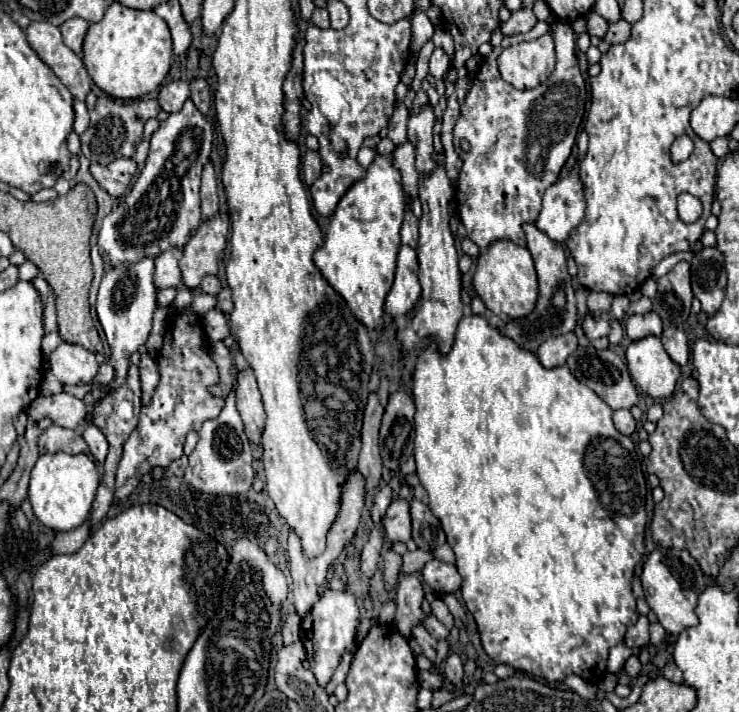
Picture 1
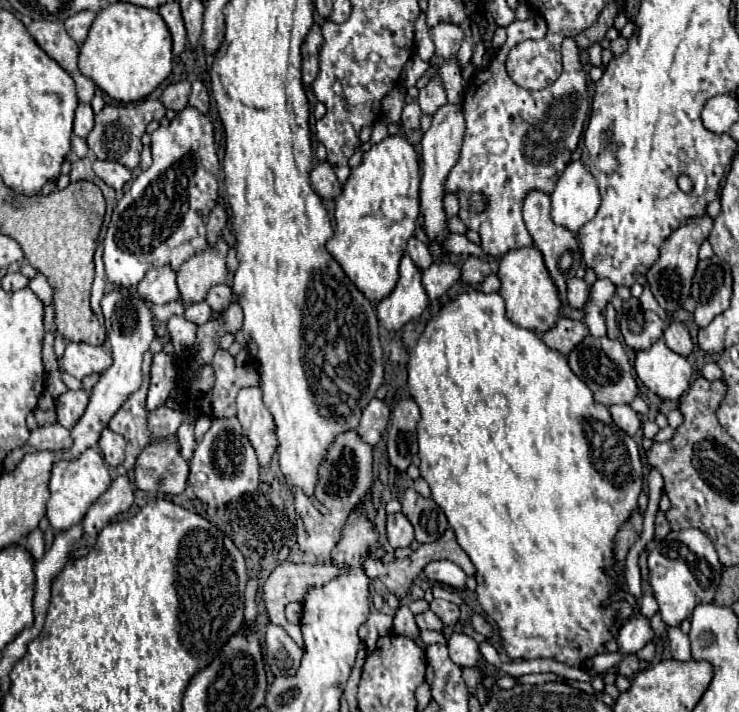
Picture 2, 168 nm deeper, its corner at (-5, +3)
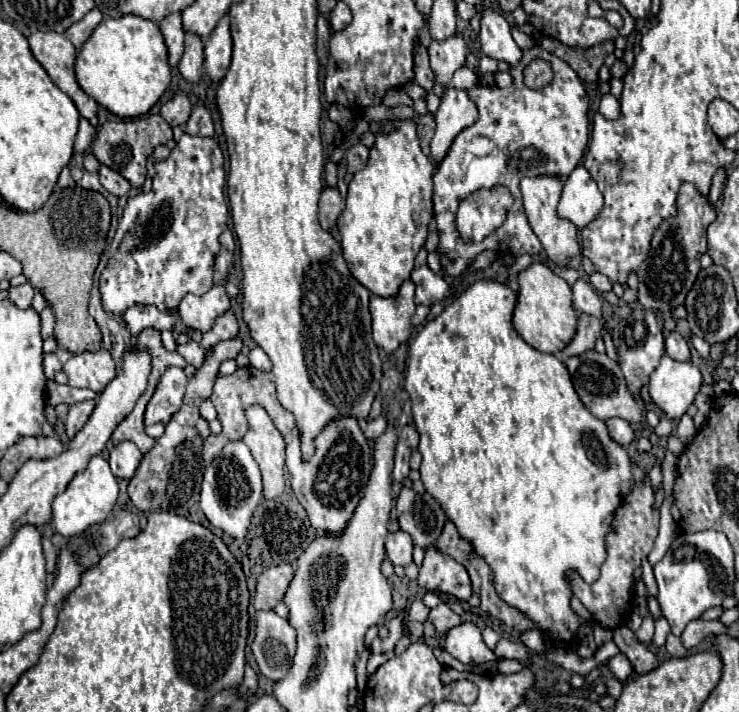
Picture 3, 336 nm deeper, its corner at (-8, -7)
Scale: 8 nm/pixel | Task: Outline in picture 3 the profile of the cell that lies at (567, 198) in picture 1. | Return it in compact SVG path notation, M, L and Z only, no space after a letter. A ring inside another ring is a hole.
M578 164L564 182L558 214L574 222L578 228L584 228L598 216L602 204L602 192L598 190L596 182L592 180L590 172Z

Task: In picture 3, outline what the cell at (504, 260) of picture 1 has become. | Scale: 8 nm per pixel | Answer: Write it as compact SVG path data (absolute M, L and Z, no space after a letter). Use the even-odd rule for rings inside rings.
M534 262L518 274L518 302L514 310L516 332L536 350L546 354L558 354L568 346L568 340L576 334L578 312L572 306L572 290L566 280L556 276L548 266Z

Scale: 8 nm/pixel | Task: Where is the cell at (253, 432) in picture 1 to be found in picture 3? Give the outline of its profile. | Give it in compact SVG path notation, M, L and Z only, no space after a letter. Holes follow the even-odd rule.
M260 406L246 410L248 432L244 444L250 448L254 460L260 466L264 480L264 498L278 498L284 492L284 438L272 424L270 416Z

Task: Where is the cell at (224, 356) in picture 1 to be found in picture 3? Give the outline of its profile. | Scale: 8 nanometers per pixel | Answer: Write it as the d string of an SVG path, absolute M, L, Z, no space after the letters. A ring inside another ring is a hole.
M244 366L244 368L238 368L234 374L230 376L218 376L216 378L216 384L214 384L214 392L210 396L212 404L216 406L218 410L218 420L222 422L222 434L218 436L208 436L204 440L204 460L210 464L224 448L224 444L232 442L232 440L242 440L244 438L244 432L246 432L246 408L252 406L252 404L258 404L262 406L268 416L272 418L272 422L276 424L276 428L280 430L280 434L286 438L294 426L296 426L296 420L292 416L292 412L284 412L282 404L278 402L278 396L276 396L276 382L274 382L274 376L272 372L262 372L262 370L256 370L252 366Z

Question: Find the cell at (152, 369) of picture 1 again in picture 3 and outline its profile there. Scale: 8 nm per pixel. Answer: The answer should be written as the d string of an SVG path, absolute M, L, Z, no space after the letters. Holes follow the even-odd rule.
M168 368L164 376L160 378L154 396L150 398L144 414L144 424L156 424L156 422L168 422L182 404L184 398L184 388L186 388L186 374L182 368Z

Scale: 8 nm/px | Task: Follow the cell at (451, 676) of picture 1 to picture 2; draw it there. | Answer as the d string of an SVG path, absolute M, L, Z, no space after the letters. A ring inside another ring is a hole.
M453 632L447 646L449 646L449 656L457 666L461 666L461 668L475 666L477 658L479 658L479 646L471 636Z

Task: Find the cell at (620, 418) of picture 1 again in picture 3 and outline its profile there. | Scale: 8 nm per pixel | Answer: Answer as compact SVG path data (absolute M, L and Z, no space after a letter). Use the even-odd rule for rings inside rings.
M612 418L612 420L606 420L606 426L608 426L610 438L614 442L618 442L620 446L628 446L634 440L634 430L632 430L632 426L626 420Z

